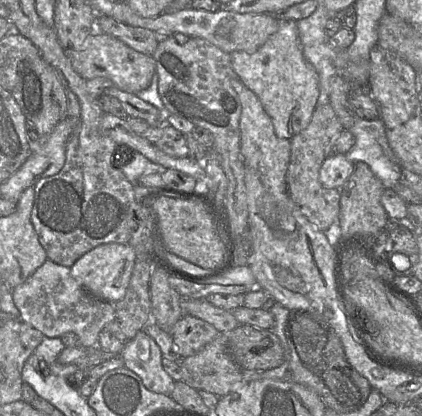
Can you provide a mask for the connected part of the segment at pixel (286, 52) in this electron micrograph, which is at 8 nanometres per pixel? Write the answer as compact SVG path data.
M279 21L278 30L254 53L230 53L236 76L260 100L271 118L276 135L291 140L310 123L319 97L319 76L305 59L297 21Z

